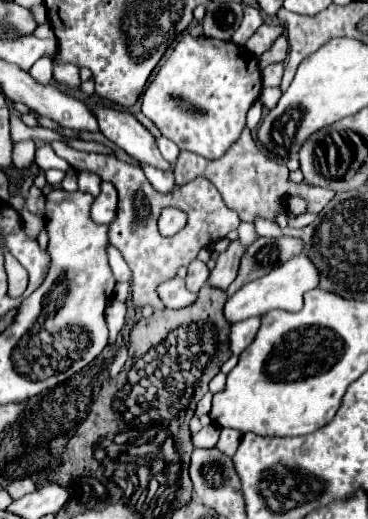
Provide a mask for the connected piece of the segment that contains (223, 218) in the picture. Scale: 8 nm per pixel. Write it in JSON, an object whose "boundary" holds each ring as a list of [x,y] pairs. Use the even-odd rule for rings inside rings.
{"boundary":[[[57,140],[51,142],[51,148],[57,152],[57,156],[67,160],[75,170],[91,170],[99,174],[101,180],[111,182],[117,188],[119,210],[117,210],[115,222],[109,224],[109,242],[123,254],[125,262],[133,272],[131,288],[133,288],[135,306],[151,304],[155,310],[163,308],[159,296],[155,294],[155,288],[161,282],[173,278],[181,266],[189,266],[189,262],[195,260],[201,248],[211,246],[219,238],[225,238],[241,222],[237,214],[225,206],[217,188],[205,178],[195,178],[185,186],[175,186],[169,194],[161,194],[147,182],[141,168],[131,166],[129,162],[123,162],[115,156],[79,152]],[[167,206],[175,206],[187,214],[187,226],[171,238],[163,238],[157,230],[157,218],[161,210]]]}

